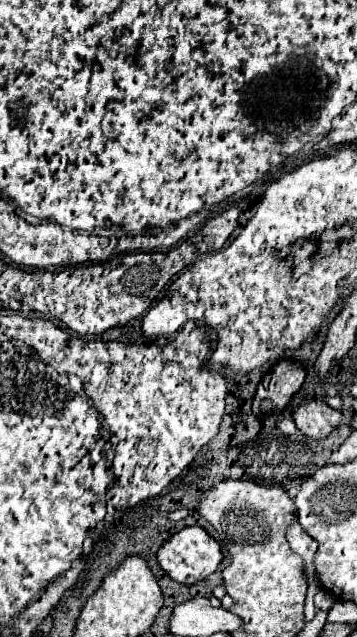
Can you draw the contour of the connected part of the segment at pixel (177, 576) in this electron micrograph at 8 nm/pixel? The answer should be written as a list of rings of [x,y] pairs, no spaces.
[[[185,527],[177,531],[157,551],[157,563],[161,565],[161,569],[173,581],[183,583],[183,585],[193,585],[197,581],[203,581],[207,575],[211,575],[217,569],[221,559],[223,555],[221,555],[219,543],[213,537],[209,537],[209,533],[201,527]]]

